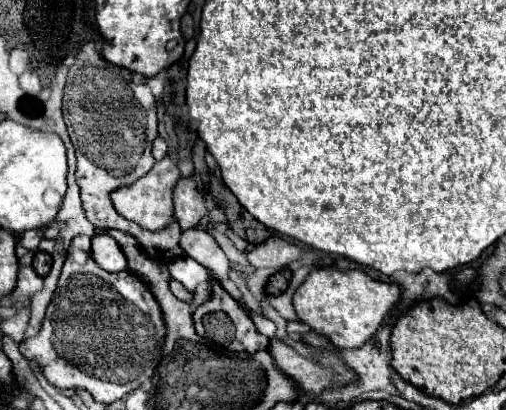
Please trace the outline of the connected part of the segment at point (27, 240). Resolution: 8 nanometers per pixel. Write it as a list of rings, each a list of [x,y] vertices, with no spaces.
[[[28,230],[26,234],[16,238],[16,246],[22,246],[26,250],[36,250],[42,240],[42,230]]]

